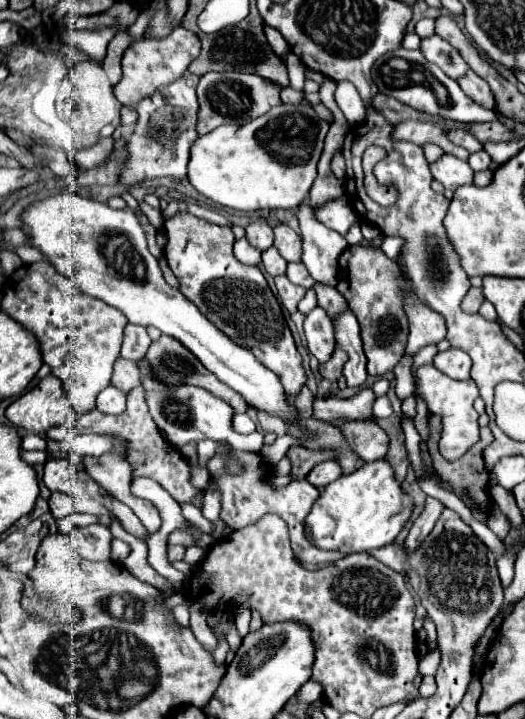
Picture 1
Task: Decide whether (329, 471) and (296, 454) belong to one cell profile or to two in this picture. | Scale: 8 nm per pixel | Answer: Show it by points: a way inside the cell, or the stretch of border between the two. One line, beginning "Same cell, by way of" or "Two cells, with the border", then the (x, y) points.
Two cells, with the border (306, 479), (306, 476), (310, 473), (310, 470), (312, 470), (312, 468), (316, 466), (316, 464), (335, 458)

